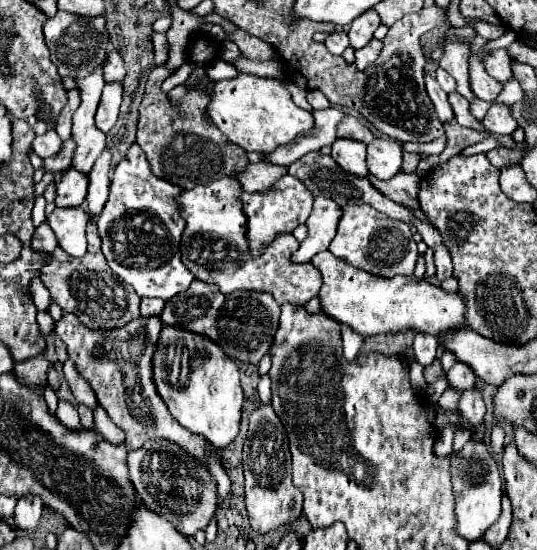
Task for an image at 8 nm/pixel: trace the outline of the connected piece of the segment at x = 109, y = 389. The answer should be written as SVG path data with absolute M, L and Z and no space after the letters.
M63 314L61 322L55 324L55 334L65 342L69 358L75 362L77 372L91 384L99 404L105 408L109 418L125 432L125 448L137 450L147 440L169 440L179 444L185 452L195 456L207 466L207 456L215 456L217 462L227 470L223 452L209 440L183 428L169 414L167 404L159 396L153 384L153 354L159 342L163 324L159 316L133 318L129 324L115 330L91 330L79 322L73 314Z

